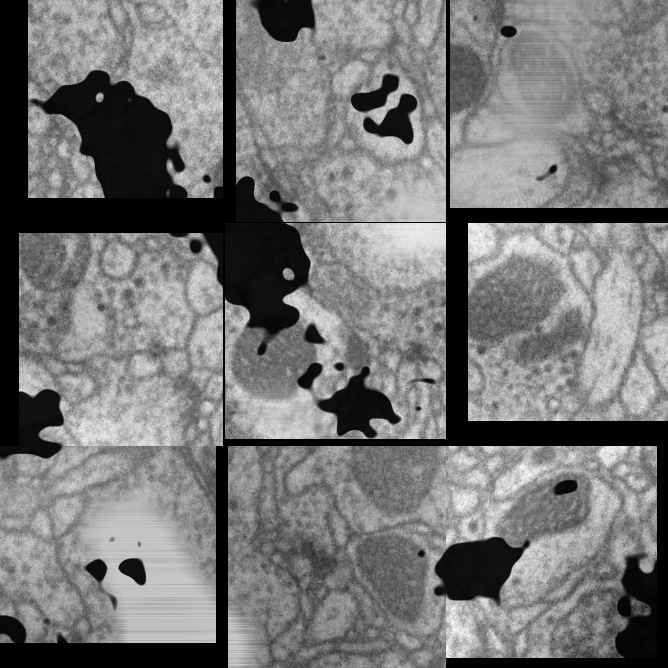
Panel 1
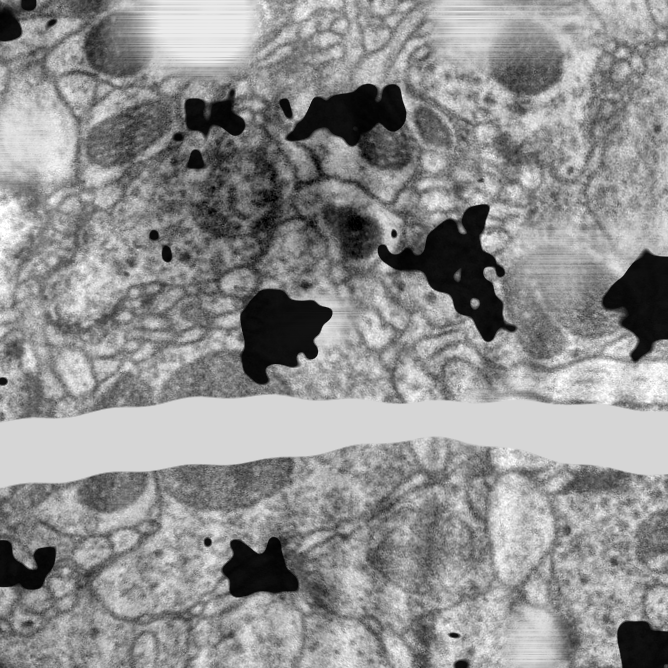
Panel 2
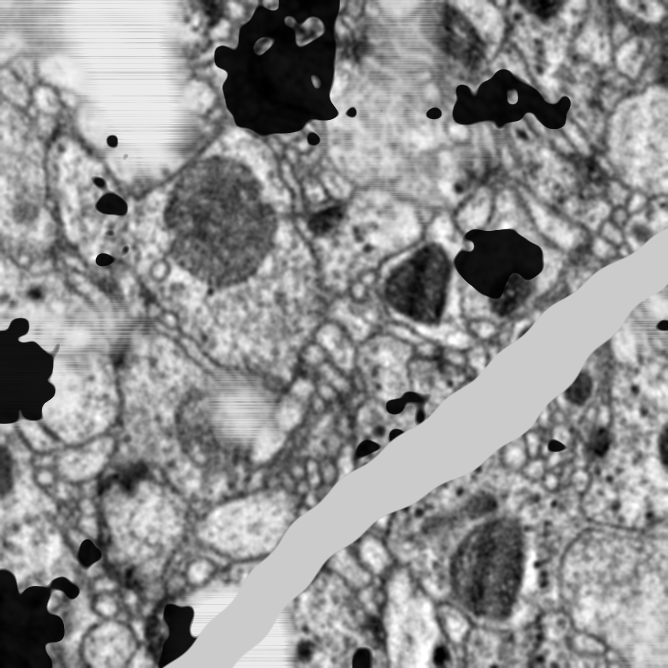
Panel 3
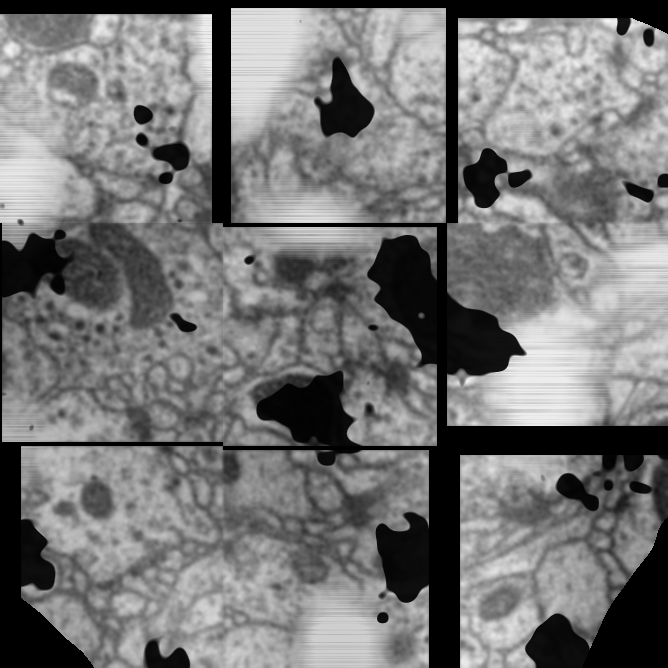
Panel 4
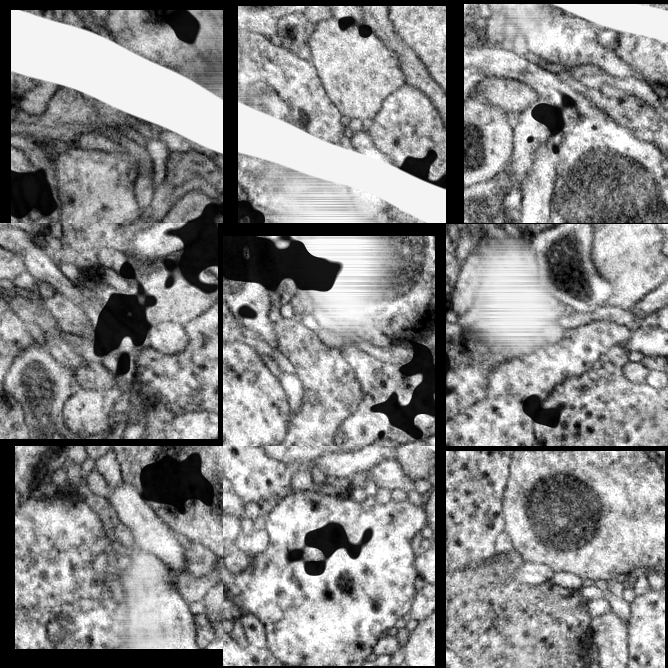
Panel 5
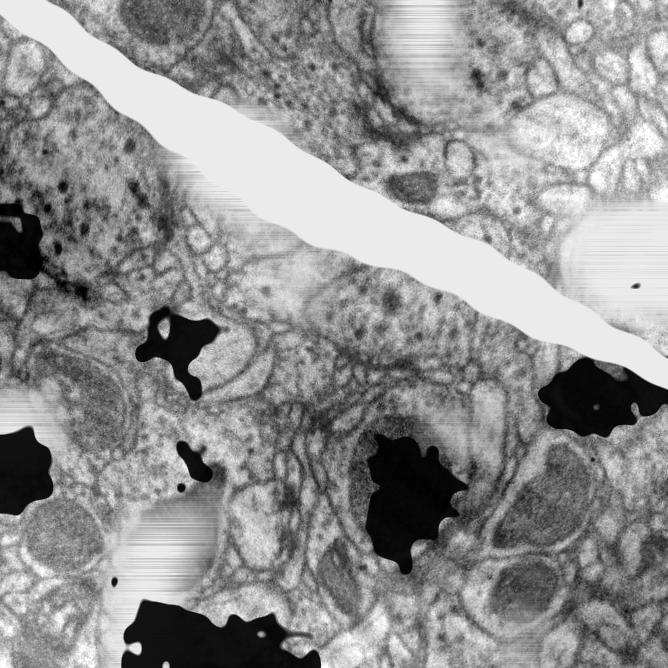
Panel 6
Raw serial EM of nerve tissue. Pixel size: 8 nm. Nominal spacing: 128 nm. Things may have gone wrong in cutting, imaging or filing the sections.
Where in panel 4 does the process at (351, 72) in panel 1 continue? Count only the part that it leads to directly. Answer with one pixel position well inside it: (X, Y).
(377, 42)

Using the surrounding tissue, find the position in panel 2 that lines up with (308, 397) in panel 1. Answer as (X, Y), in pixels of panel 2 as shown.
(487, 86)

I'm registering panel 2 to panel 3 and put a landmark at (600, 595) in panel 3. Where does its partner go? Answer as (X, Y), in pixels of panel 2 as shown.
(660, 207)

